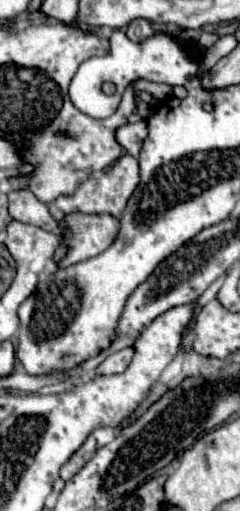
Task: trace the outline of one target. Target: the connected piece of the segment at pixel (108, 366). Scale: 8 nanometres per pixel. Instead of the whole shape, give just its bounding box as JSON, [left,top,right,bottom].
[96,346,134,374]

